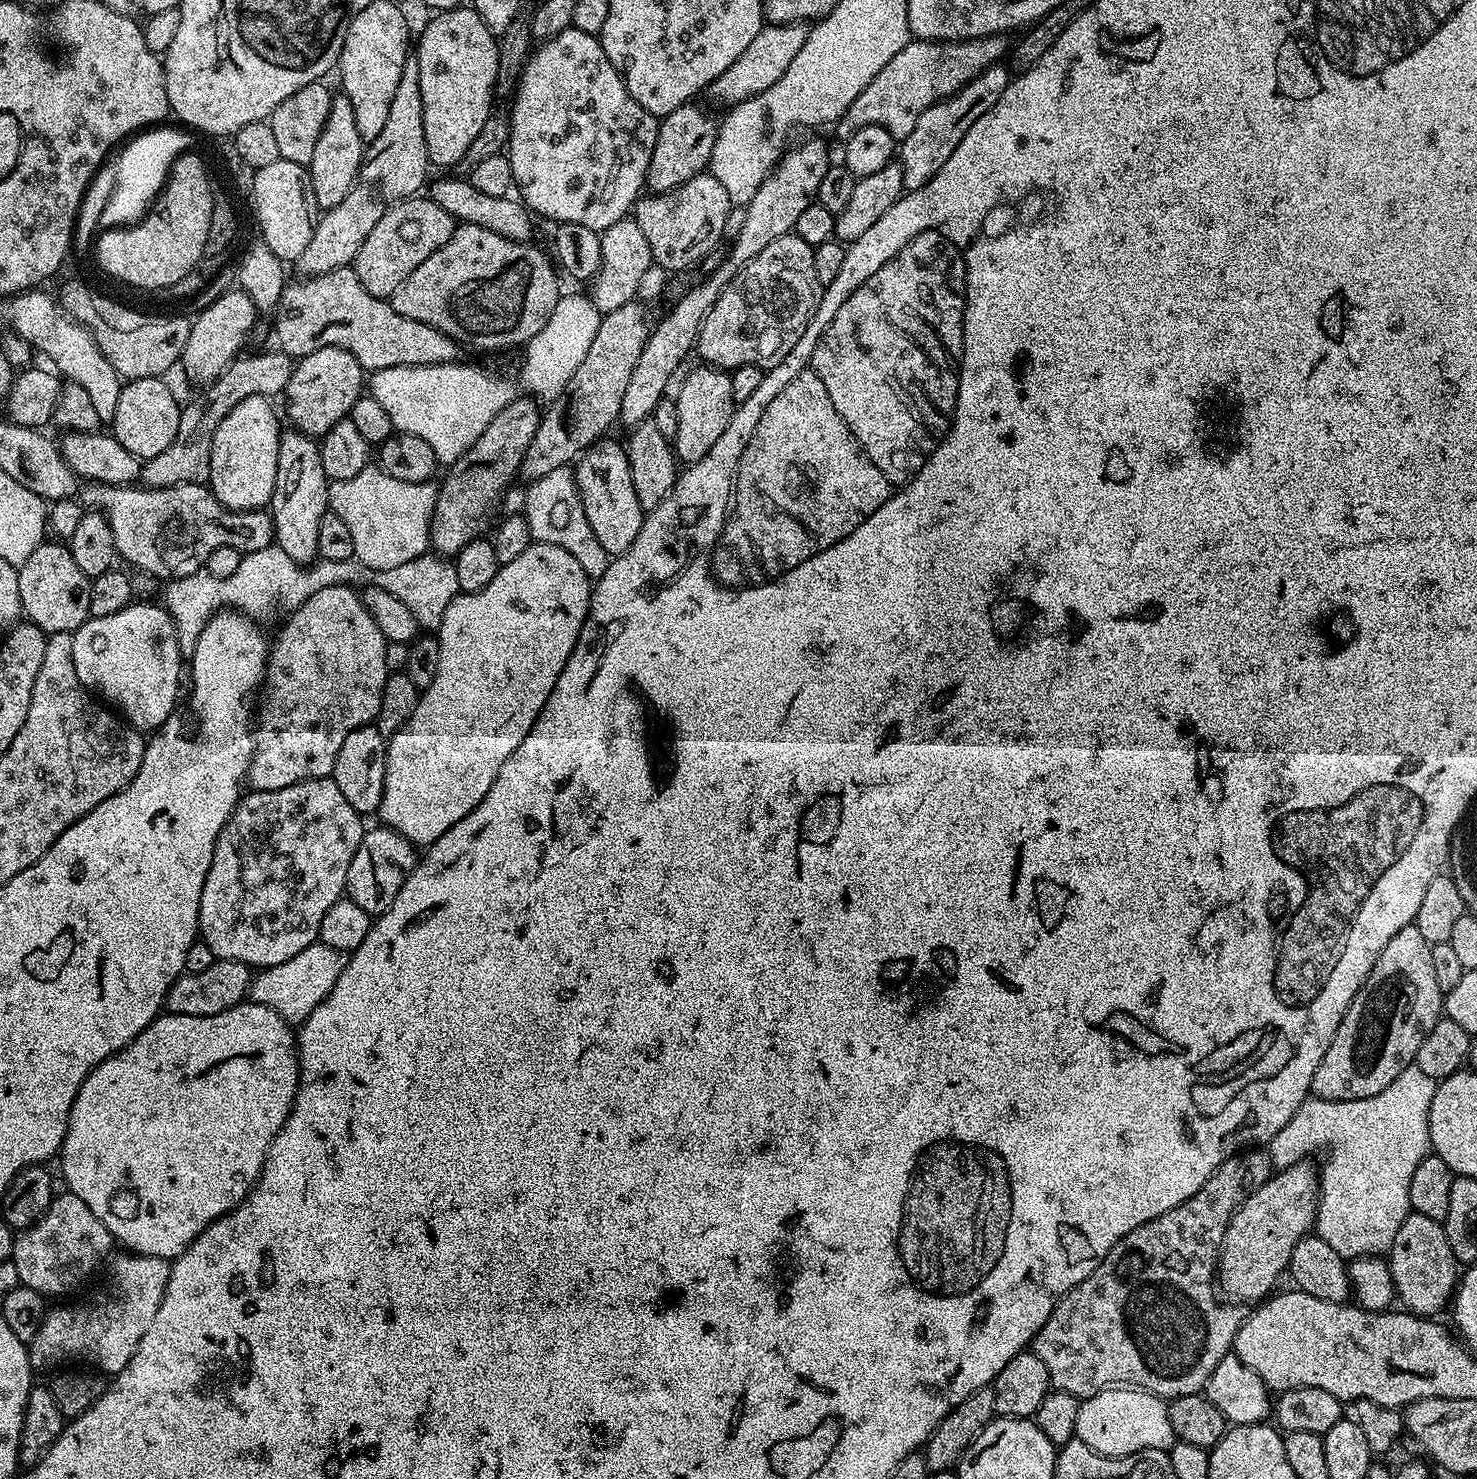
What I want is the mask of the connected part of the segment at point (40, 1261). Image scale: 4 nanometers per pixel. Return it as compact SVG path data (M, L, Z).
M61 1192L40 1220L17 1235L11 1258L18 1266L20 1283L38 1290L45 1298L74 1291L104 1259L109 1259L108 1251L114 1247L112 1235L94 1218L94 1210L73 1192Z

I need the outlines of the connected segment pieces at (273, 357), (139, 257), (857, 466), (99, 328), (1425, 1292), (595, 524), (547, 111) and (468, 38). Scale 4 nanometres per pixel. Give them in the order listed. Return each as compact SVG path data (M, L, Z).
M279 350L258 352L254 356L241 355L217 380L207 385L189 404L185 403L178 418L178 434L174 442L154 458L143 461L139 479L150 488L168 488L172 484L204 484L210 474L210 446L214 442L214 430L242 402L251 396L276 398L288 387L294 367L293 357Z
M186 150L172 164L168 179L150 211L134 224L101 231L96 240L96 260L108 276L133 284L139 290L168 288L198 268L205 254L203 247L209 233L214 207L212 180L204 160Z
M811 370L800 372L766 406L758 430L754 430L742 458L736 463L730 511L720 531L718 547L712 553L710 571L719 583L733 590L767 584L849 536L893 491L894 485L870 462L838 410L834 410L822 378Z
M72 280L58 291L61 308L72 319L84 325L94 338L98 350L106 354L106 362L125 381L142 378L163 377L172 367L180 364L180 355L184 353L186 338L190 338L192 320L184 316L151 316L148 312L139 312L136 308L127 308L100 292L95 292L88 284Z
M1409 1211L1402 1226L1398 1226L1398 1234L1394 1234L1386 1259L1392 1272L1395 1299L1401 1300L1404 1303L1401 1305L1413 1316L1436 1318L1451 1305L1458 1283L1458 1261L1441 1221Z
M605 438L592 445L574 465L576 488L580 491L580 501L584 503L586 518L590 522L590 530L602 542L609 557L622 555L638 538L638 530L645 518L645 511L638 502L638 494L634 494L634 478L630 478L630 462L628 453L612 441Z
M569 27L543 41L539 47L527 57L524 72L520 75L520 81L514 89L516 101L513 102L512 108L510 107L510 138L506 155L514 170L515 187L518 189L519 199L537 217L545 216L546 219L561 224L578 223L581 226L590 226L590 230L595 232L605 232L607 228L614 226L614 222L625 219L633 211L636 201L645 191L650 154L654 154L654 142L658 138L657 117L650 115L638 102L634 102L630 90L626 90L624 79L620 77L610 58L606 58L606 50L602 50L599 39L593 33Z
M471 6L436 12L433 17L421 30L420 41L415 41L414 59L418 62L418 86L422 86L422 130L426 130L428 162L448 170L451 164L463 161L470 142L478 138L493 111L500 45Z

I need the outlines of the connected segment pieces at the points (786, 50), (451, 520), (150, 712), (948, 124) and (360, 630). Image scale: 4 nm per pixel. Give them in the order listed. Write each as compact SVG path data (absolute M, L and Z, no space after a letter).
M804 22L798 24L765 23L760 33L754 37L754 42L750 42L750 46L746 46L746 50L739 56L738 62L734 62L734 66L729 66L725 72L718 74L716 81L706 89L707 95L712 95L718 103L724 104L723 106L731 106L762 94L762 90L774 86L774 82L778 82L778 78L786 74L790 62L794 62L798 50L802 50L802 45L806 43L808 29L809 25Z
M517 395L501 412L494 414L490 426L478 434L478 442L474 442L474 446L470 446L470 450L466 450L466 454L462 454L445 471L448 473L444 481L439 481L436 505L431 514L430 544L439 555L455 557L462 546L481 539L489 531L492 515L504 491L511 486L512 479L517 479L522 458L530 442L534 442L541 415L541 405L531 395Z
M133 602L118 610L118 614L106 614L106 618L91 617L77 632L72 633L74 674L78 674L78 682L82 682L89 692L107 701L127 723L144 734L158 730L166 718L177 711L176 695L180 692L182 657L176 627L167 608L159 603L148 603L152 602Z
M993 66L982 70L978 78L962 86L948 99L930 106L930 110L926 110L926 114L918 118L914 130L910 130L910 134L906 134L906 138L898 144L898 162L902 166L905 192L913 192L926 186L926 182L930 182L930 178L934 178L934 174L942 170L942 162L948 161L950 154L958 150L958 142L966 138L966 130L970 130L970 126L974 126L974 122L978 122L978 118L982 118L982 114L986 114L986 110L990 110L990 106L994 106L998 98L1002 98L1002 90L1006 90L1009 79L1007 67Z
M346 584L342 586L326 586L322 590L318 590L318 594L310 594L310 598L306 598L306 602L302 606L291 609L289 616L292 617L281 626L276 640L274 636L271 641L268 664L263 676L262 691L258 696L258 702L260 698L260 722L258 718L258 723L254 728L256 749L252 754L252 761L248 766L246 775L247 787L254 792L282 790L286 786L294 786L303 780L322 780L331 777L334 770L334 758L338 758L338 750L341 748L342 742L346 742L350 730L358 730L362 726L372 724L376 719L376 715L380 713L382 690L386 686L390 675L386 666L388 640L382 634L382 630L378 630L378 622L374 622L374 618L370 618L370 610L366 610L360 592L355 587Z

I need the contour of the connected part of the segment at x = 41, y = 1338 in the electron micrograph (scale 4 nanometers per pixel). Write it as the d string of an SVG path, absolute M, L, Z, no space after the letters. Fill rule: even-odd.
M124 1255L128 1256L111 1261L112 1293L101 1304L64 1304L45 1315L28 1350L33 1369L96 1364L97 1373L115 1374L130 1362L146 1326L160 1309L172 1266L157 1256Z

